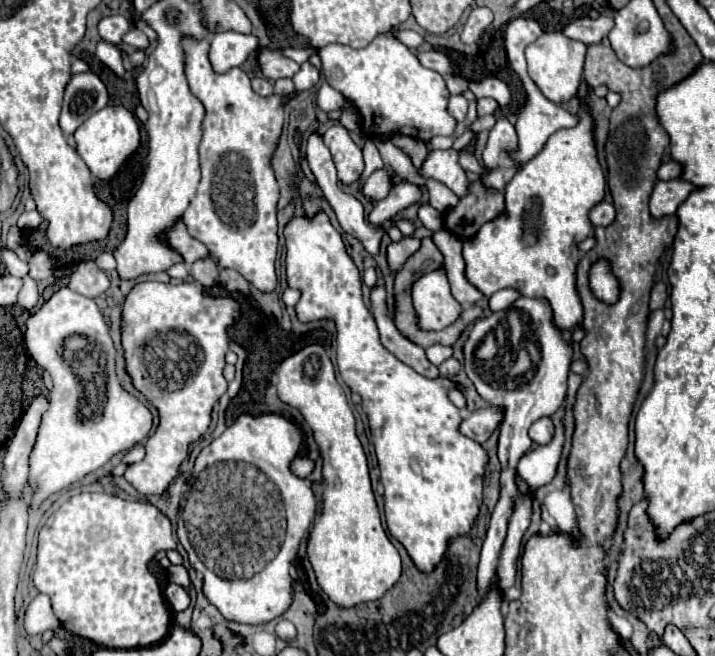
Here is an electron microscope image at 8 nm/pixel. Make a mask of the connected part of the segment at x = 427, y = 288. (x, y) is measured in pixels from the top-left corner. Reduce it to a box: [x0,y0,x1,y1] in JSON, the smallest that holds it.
[413,271,461,329]

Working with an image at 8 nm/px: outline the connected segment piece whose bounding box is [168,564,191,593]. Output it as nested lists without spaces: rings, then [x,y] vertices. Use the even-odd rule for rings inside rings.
[[[171,565],[168,568],[168,572],[171,575],[171,581],[177,583],[178,585],[181,585],[182,587],[185,587],[185,589],[187,589],[187,592],[189,593],[191,579],[184,565]]]

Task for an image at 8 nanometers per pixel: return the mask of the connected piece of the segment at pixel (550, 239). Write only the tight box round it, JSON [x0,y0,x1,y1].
[463,109,605,329]

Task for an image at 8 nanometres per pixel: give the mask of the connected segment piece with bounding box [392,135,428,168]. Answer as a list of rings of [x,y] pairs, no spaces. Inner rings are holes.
[[[395,135],[392,142],[408,155],[416,168],[421,167],[428,152],[423,141],[405,135]]]

